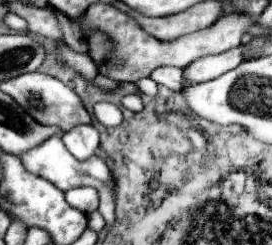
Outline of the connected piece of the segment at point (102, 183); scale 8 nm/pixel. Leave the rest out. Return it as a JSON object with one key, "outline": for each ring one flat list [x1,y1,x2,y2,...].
{"outline":[[53,135,49,137,47,141,43,141,41,145,25,151,19,155,21,159,21,165,33,173,33,175,39,175,47,181,51,181,57,189,61,191,69,191,69,189,75,189,75,187,95,187,99,191,99,197,101,197,101,205,99,205,99,213,103,215,103,219,107,221,107,225,115,219,115,203,113,203,113,179,111,179,111,173,109,173,109,167,105,165,105,161,101,157,91,157,91,161,75,161,71,157,71,153,67,153,63,141,59,135]]}

